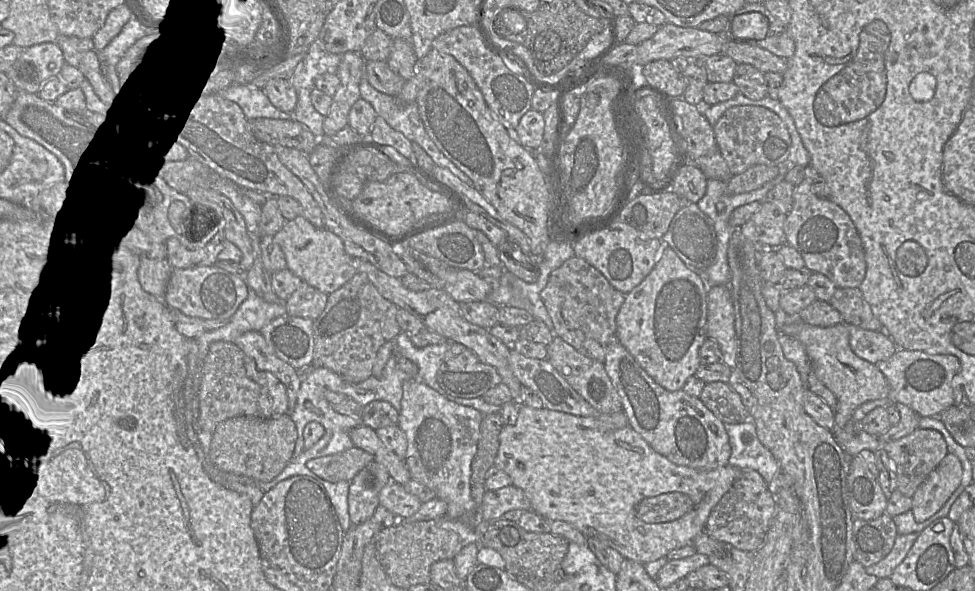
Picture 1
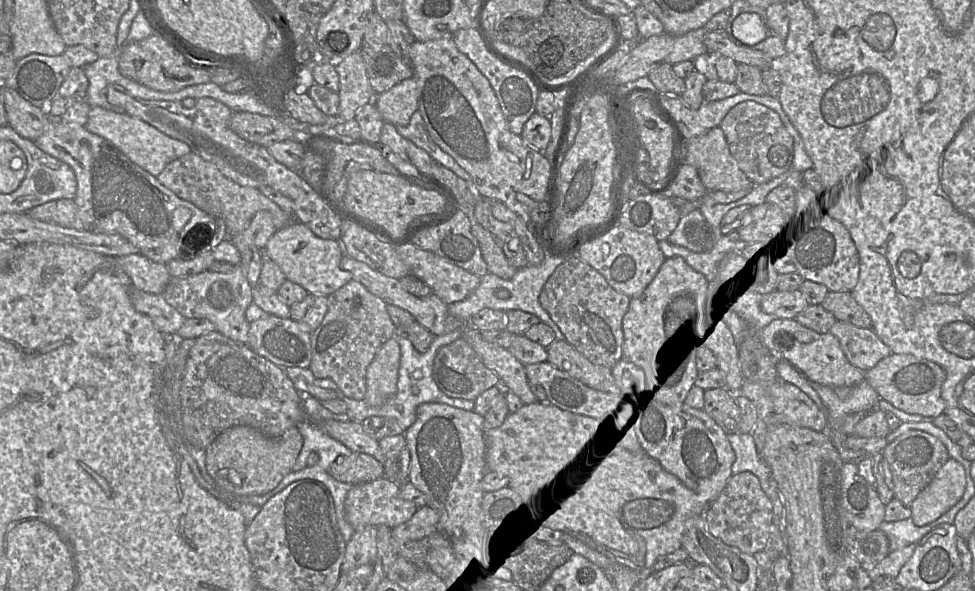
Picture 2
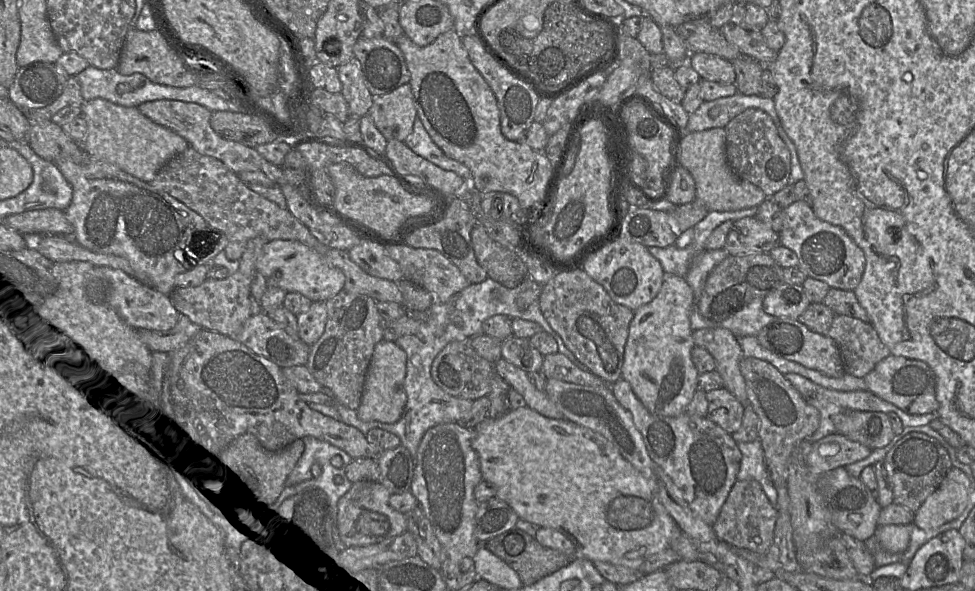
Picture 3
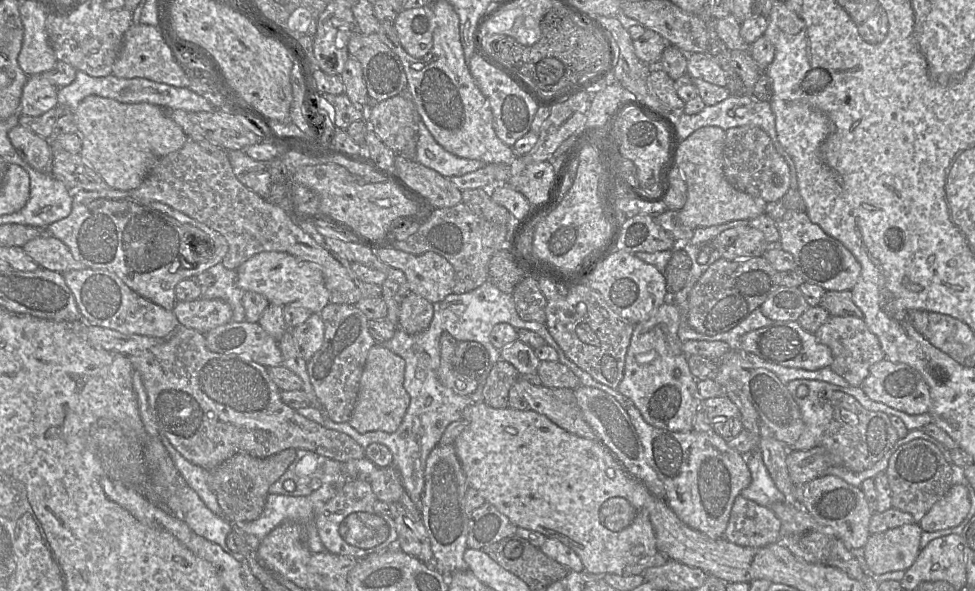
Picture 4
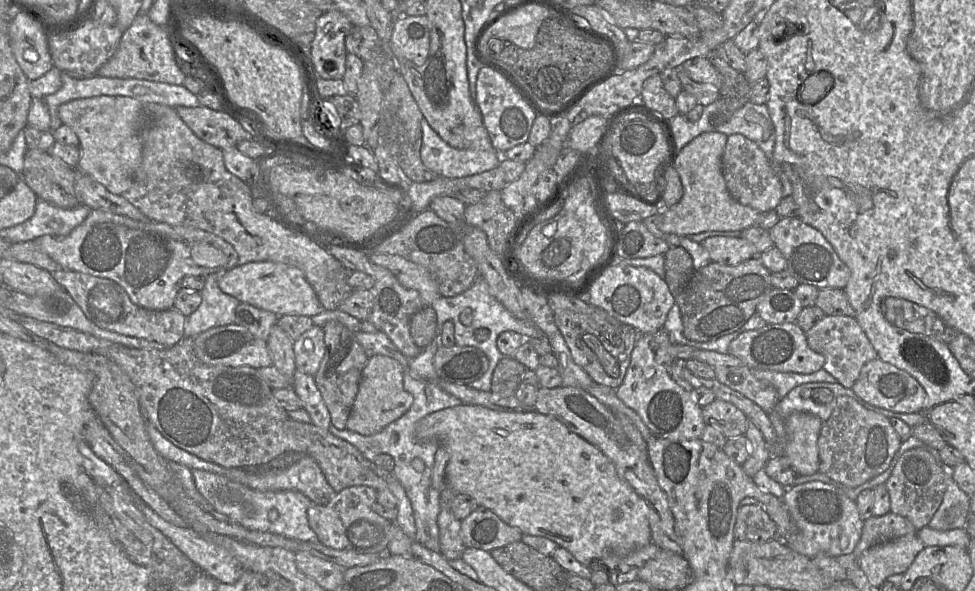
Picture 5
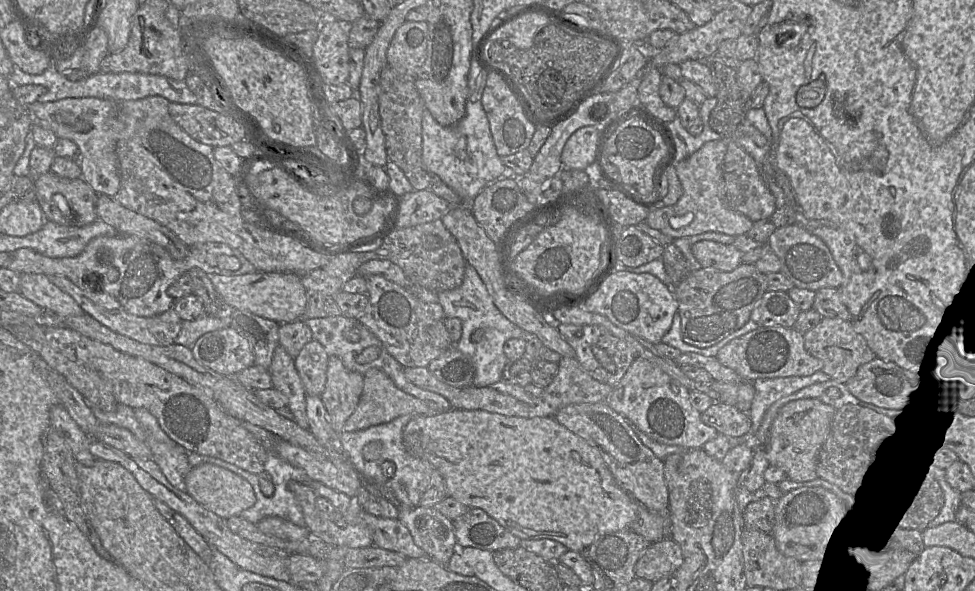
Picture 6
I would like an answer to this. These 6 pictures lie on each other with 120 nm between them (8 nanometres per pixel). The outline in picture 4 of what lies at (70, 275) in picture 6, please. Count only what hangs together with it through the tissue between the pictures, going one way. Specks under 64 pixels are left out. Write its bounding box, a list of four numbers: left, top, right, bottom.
[45,190,229,310]

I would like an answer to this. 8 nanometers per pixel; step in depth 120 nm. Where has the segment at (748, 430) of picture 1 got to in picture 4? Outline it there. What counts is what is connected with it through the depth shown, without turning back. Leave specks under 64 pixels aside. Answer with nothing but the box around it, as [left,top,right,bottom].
[741,450,785,508]

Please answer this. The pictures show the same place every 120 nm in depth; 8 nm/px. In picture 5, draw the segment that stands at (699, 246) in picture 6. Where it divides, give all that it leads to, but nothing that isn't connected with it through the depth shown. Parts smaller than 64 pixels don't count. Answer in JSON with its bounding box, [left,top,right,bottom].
[701,237,758,266]

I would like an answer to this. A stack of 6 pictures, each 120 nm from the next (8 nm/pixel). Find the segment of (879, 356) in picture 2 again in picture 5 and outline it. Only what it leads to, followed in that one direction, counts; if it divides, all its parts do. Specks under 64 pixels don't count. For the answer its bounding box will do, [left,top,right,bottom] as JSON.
[806,315,878,388]

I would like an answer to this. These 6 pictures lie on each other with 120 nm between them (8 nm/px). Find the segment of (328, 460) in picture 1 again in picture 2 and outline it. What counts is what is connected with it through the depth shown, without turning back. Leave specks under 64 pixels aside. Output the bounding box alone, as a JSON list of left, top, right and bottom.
[327,452,384,485]

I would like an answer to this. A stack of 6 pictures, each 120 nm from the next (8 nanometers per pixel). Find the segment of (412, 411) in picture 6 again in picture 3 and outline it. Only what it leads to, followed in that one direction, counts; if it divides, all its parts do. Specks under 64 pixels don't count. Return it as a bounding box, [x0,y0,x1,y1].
[356,339,407,424]

